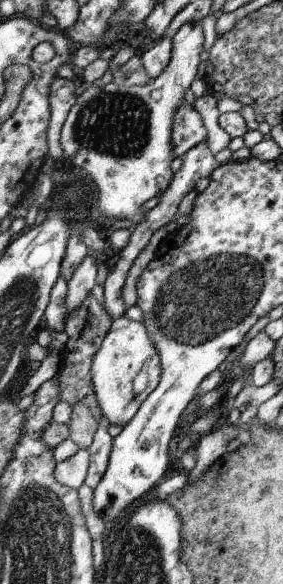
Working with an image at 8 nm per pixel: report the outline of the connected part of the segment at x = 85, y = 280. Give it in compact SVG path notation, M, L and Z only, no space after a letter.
M89 253L76 268L68 283L68 296L66 296L68 314L71 314L86 299L96 285L96 271L99 262L100 259L96 255Z

